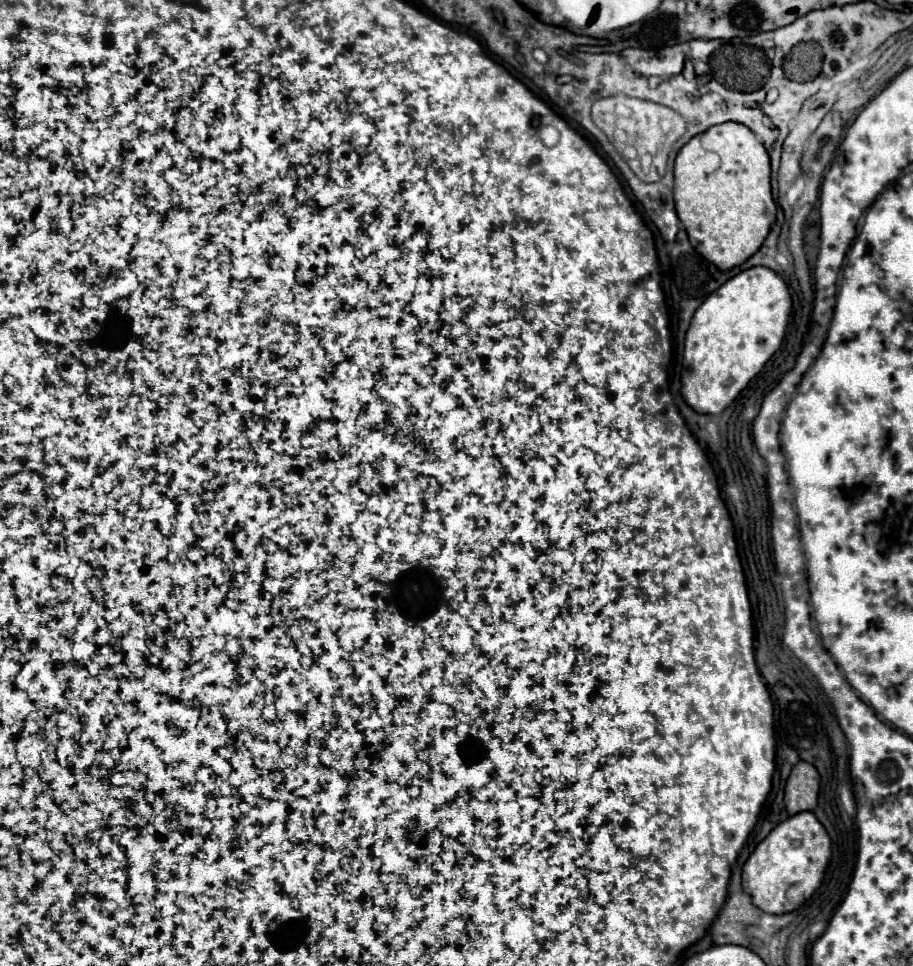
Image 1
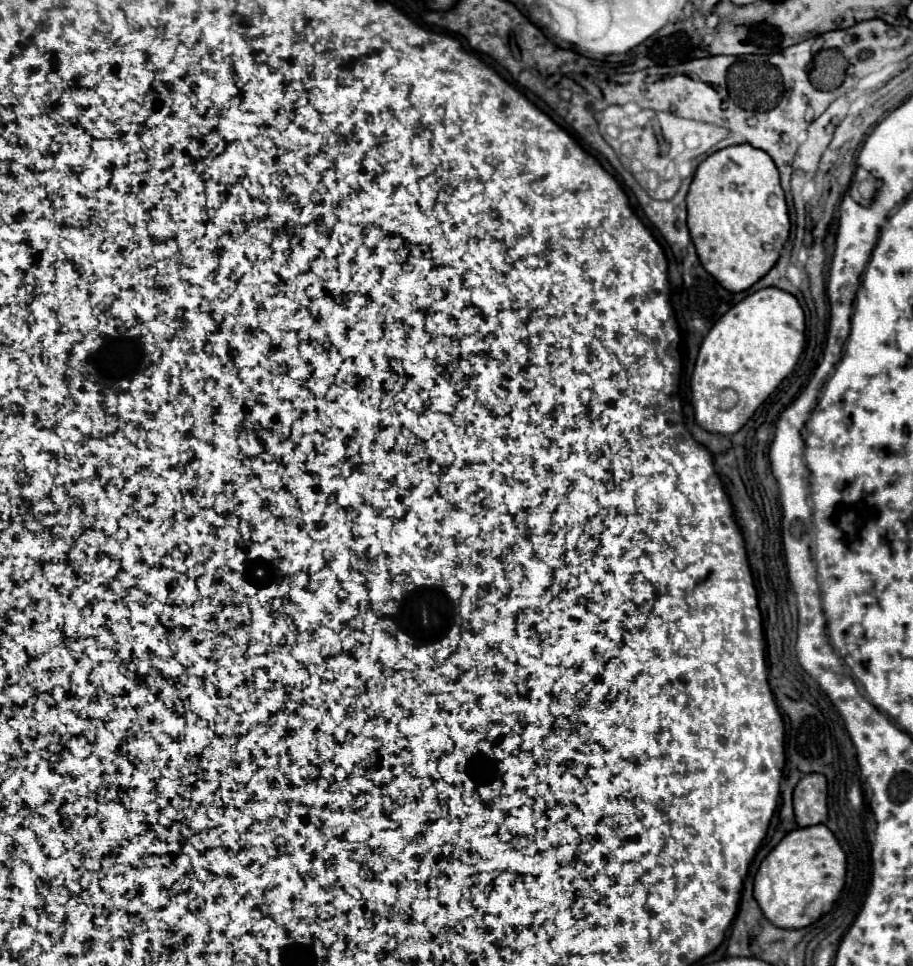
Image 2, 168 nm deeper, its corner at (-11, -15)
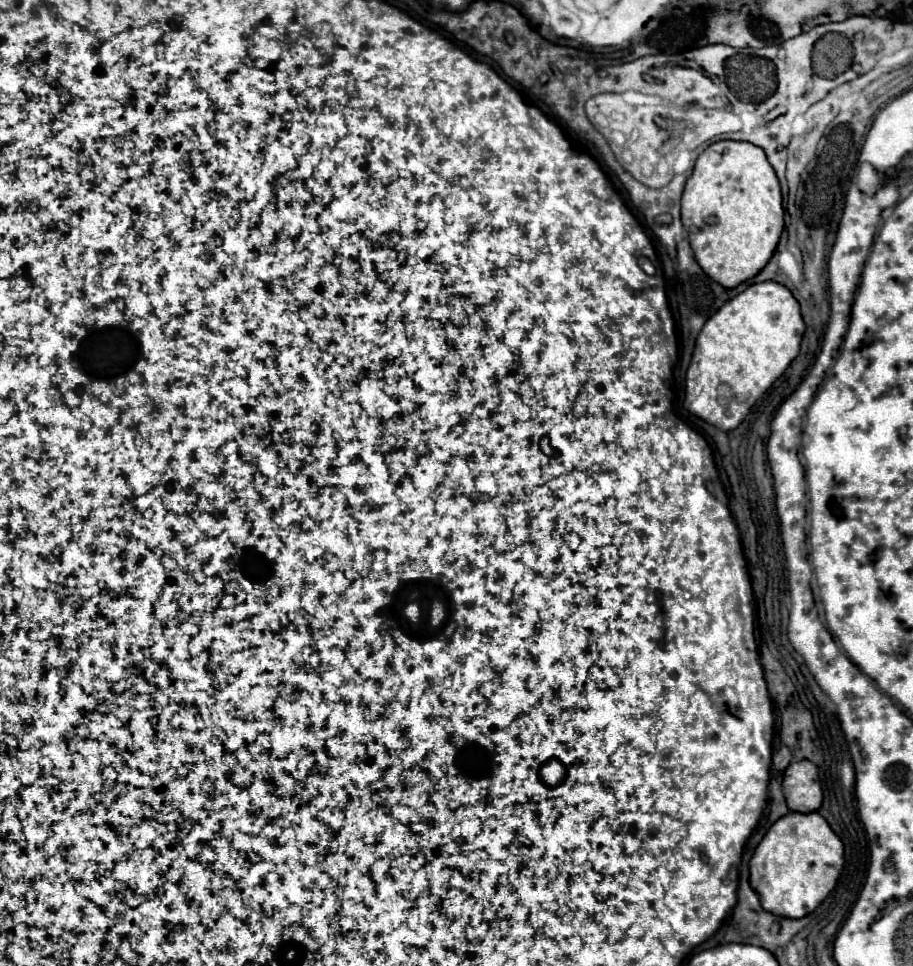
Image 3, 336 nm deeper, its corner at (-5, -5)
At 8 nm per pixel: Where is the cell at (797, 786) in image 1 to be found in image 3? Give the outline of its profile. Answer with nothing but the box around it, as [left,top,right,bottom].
[782,761,822,813]

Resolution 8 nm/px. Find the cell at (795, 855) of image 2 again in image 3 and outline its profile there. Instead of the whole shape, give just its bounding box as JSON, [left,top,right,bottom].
[750,813,844,919]

